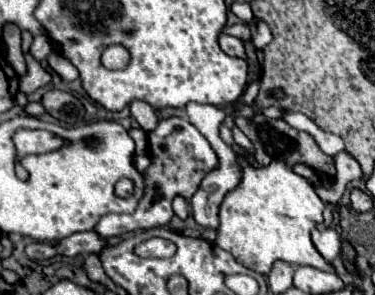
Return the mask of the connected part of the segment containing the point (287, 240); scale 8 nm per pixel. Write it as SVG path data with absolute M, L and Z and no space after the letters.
M237 156L237 164L241 170L241 182L221 202L221 226L217 230L215 244L227 250L239 264L265 276L275 260L333 270L331 264L315 250L309 236L315 224L323 222L321 214L325 208L311 182L295 174L283 160L273 160L269 166L255 168L243 156Z

